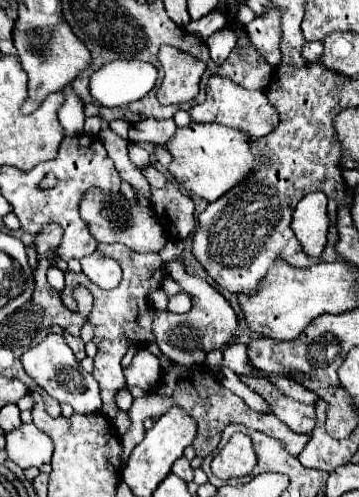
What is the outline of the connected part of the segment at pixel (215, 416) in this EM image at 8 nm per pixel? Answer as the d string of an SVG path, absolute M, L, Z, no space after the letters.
M160 357L160 365L162 365L162 377L156 385L156 389L152 393L148 393L146 397L142 399L134 399L128 415L130 415L130 421L132 421L132 427L128 433L122 435L122 445L124 445L124 459L128 459L130 451L136 447L138 441L142 441L144 437L144 419L146 417L160 417L164 411L168 411L172 405L178 405L182 407L188 415L192 415L198 423L198 435L192 443L194 451L196 451L196 457L206 457L210 455L218 441L220 441L220 433L226 425L230 423L244 423L246 427L250 429L256 429L256 431L262 431L266 433L268 437L274 437L278 439L284 449L288 449L288 453L292 453L294 457L300 455L300 451L304 449L304 445L308 443L308 435L300 435L300 433L294 433L292 429L288 429L288 425L284 425L274 413L258 413L258 411L252 411L240 397L236 397L232 391L224 389L212 375L206 373L204 367L182 367L182 365L176 365L172 363L168 357Z

